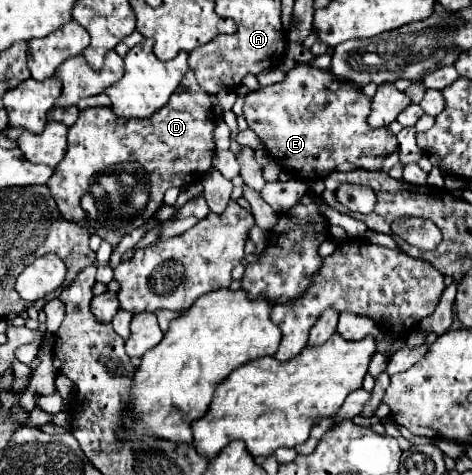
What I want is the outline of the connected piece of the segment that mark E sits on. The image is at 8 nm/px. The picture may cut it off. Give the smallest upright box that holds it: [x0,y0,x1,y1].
[244,65,398,181]

